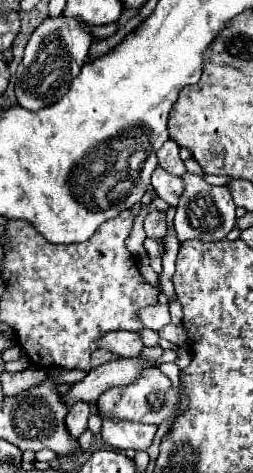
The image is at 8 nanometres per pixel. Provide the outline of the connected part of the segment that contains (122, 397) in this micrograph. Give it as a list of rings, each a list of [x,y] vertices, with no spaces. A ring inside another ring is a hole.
[[[146,370],[146,376],[138,378],[136,382],[120,388],[110,388],[98,398],[98,410],[102,420],[114,420],[114,422],[142,422],[142,424],[160,424],[164,418],[168,418],[174,410],[174,404],[178,400],[176,390],[172,388],[170,380],[158,370]]]

